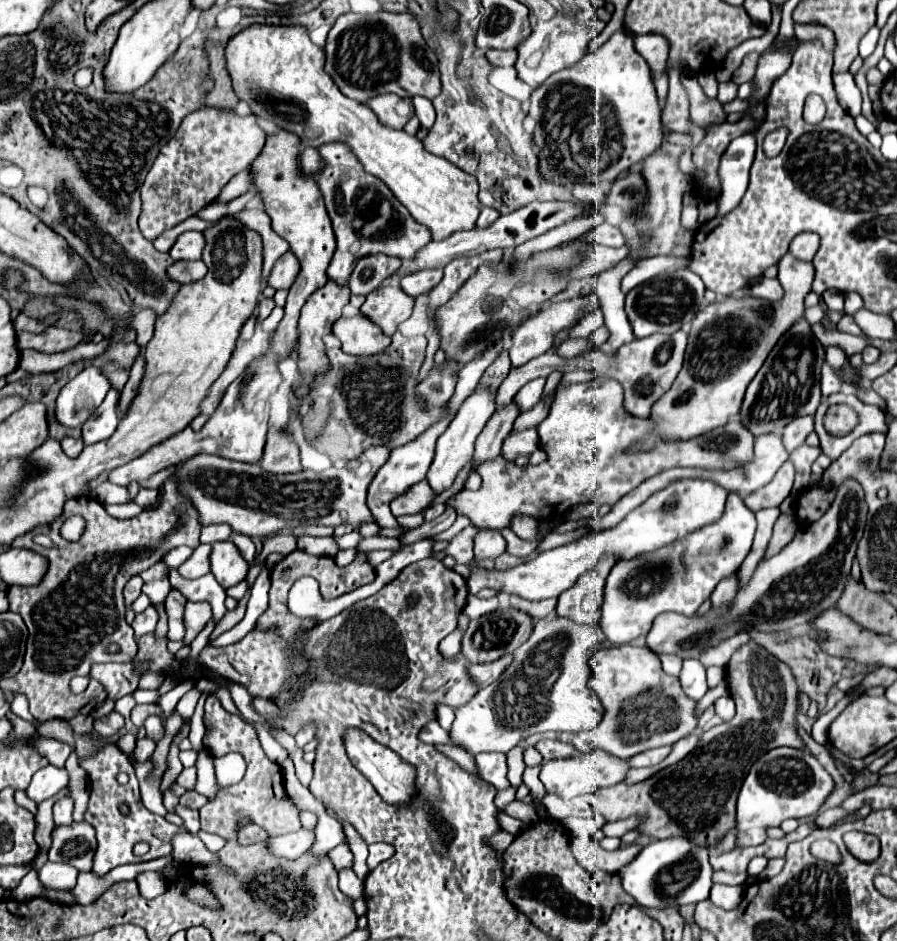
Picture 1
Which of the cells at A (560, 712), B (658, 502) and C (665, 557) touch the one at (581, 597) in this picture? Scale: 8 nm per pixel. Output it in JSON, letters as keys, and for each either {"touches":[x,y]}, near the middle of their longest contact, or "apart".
{"A":{"touches":[571,619]},"B":{"touches":[588,570]},"C":{"touches":[603,592]}}

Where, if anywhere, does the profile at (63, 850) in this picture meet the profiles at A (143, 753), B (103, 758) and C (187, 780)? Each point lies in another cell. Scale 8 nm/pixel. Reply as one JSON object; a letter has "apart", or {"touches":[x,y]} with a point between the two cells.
{"A":"apart","B":{"touches":[96,841]},"C":"apart"}

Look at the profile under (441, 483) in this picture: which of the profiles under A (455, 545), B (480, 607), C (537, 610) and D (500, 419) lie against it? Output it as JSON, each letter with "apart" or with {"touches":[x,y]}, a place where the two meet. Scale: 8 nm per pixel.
{"A":"apart","B":"apart","C":"apart","D":{"touches":[479,433]}}

